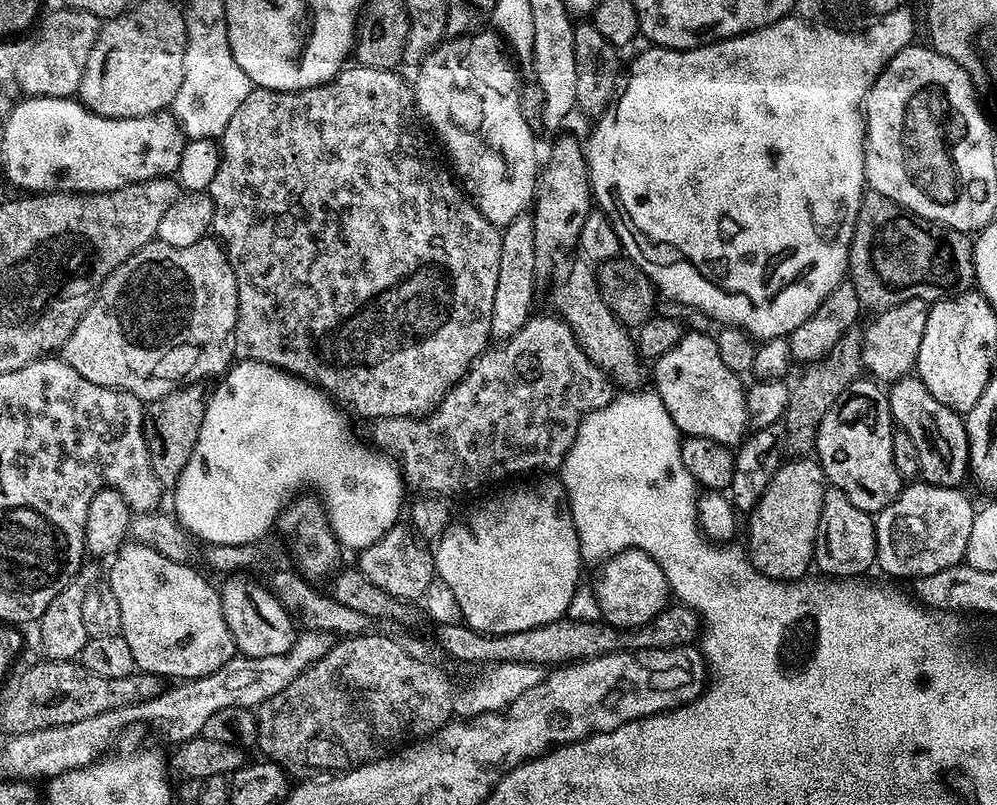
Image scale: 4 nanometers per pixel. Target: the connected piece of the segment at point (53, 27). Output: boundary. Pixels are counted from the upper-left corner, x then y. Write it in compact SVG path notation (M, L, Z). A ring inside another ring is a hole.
M63 11L52 12L45 18L40 37L29 46L24 61L15 65L20 91L29 97L45 96L63 100L75 97L80 91L86 58L90 58L90 50L98 38L102 20L89 12Z

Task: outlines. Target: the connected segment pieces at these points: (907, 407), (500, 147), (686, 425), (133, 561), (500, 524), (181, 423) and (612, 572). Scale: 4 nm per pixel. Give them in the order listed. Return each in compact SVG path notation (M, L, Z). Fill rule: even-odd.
M915 374L906 375L891 385L888 404L892 407L893 421L904 428L910 438L914 438L914 446L918 446L919 479L939 488L960 488L964 476L966 480L970 472L968 431L964 429L961 413L942 406Z
M495 31L474 32L453 35L453 40L445 39L420 61L414 79L416 110L434 136L436 131L435 139L444 143L463 191L491 224L503 230L533 207L538 187L537 137L523 117L522 83L512 65L513 57L506 51L505 41Z
M685 331L681 335L680 339L676 341L672 347L665 350L664 353L654 361L654 368L656 368L656 392L655 395L662 401L668 411L668 416L671 418L679 432L684 436L701 436L702 438L710 438L711 440L717 440L719 444L727 444L729 446L736 446L745 439L746 431L749 427L748 423L748 411L744 405L744 393L746 391L745 385L740 385L741 377L737 373L731 372L727 366L722 362L722 357L718 355L718 346L716 345L713 337L707 336L706 334L698 334L697 332Z
M126 542L111 557L110 564L112 569L108 572L106 584L118 600L118 610L121 611L120 632L126 646L130 646L130 654L134 654L134 662L139 671L165 678L177 676L180 679L177 681L191 682L200 676L209 676L214 670L226 666L226 662L237 655L236 643L222 614L217 585L208 584L202 573L191 568L191 563L179 564L158 554L158 550L150 546Z
M552 474L541 476L544 476L541 480L516 484L474 505L461 520L453 519L438 537L434 548L435 575L441 584L454 590L463 621L475 632L501 636L561 619L581 583L580 536L572 521L568 491L564 489L563 479L555 480Z
M188 382L170 389L162 398L151 401L150 428L151 431L152 428L156 431L156 437L153 435L150 440L151 447L155 449L152 452L152 465L160 476L161 483L166 486L175 485L180 479L198 442L198 430L202 430L202 418L206 418L208 409L209 393L204 392L204 386L200 382Z
M625 548L605 560L608 561L596 576L594 591L600 613L607 623L616 628L637 628L668 607L668 580L664 577L667 575L654 557L647 556L641 548Z

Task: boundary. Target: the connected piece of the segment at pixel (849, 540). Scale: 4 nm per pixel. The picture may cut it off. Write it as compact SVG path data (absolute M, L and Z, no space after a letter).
M825 487L818 544L814 564L824 571L821 573L832 578L863 577L860 575L876 564L876 521L869 513L858 510L858 506L854 506L854 502L850 502L842 490Z

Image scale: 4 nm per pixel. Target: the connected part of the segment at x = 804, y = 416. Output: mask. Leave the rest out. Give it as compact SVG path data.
M832 354L815 363L811 367L813 369L806 371L796 385L794 383L791 385L788 393L786 419L782 424L786 433L782 441L782 448L789 457L808 458L813 455L818 426L822 422L822 418L826 418L830 406L834 406L834 402L840 397L842 390L846 390L846 386L853 384L861 375L862 361L859 355L840 355Z

